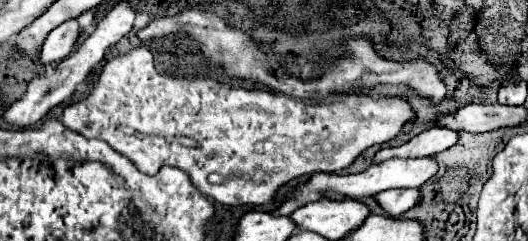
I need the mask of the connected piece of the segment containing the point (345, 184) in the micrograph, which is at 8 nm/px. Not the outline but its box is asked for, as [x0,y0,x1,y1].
[275,157,439,215]

